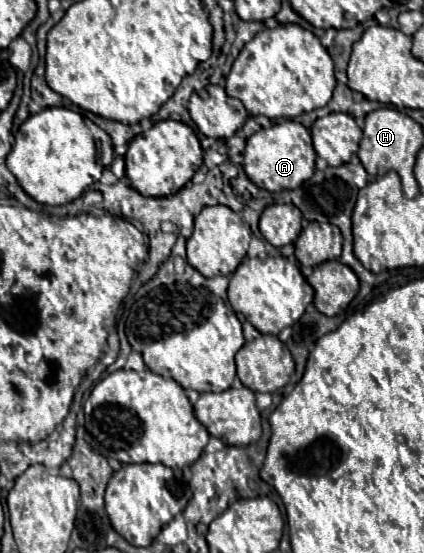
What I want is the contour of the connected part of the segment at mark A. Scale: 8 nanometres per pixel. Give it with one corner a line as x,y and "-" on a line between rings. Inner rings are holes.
285,120
269,128
261,128
257,134
253,134
247,140
243,158
245,158
243,168
245,174
251,178
251,182
255,182
263,190
281,192
299,188
307,178
311,178
311,174
315,172
317,154
313,150
309,130
299,122

